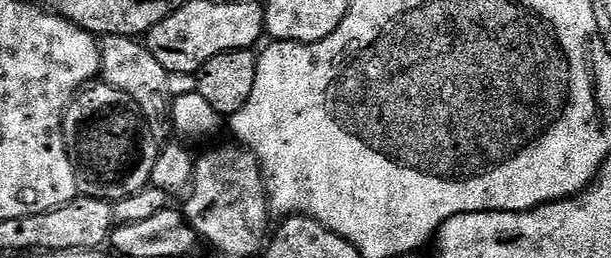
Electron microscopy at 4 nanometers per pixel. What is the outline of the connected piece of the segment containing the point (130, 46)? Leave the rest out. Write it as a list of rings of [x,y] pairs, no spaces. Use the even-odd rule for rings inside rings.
[[[106,37],[101,43],[101,65],[99,75],[102,82],[113,89],[121,89],[136,105],[146,121],[147,128],[156,143],[166,144],[174,134],[171,121],[172,76],[157,62],[157,57],[139,39],[129,37]]]

